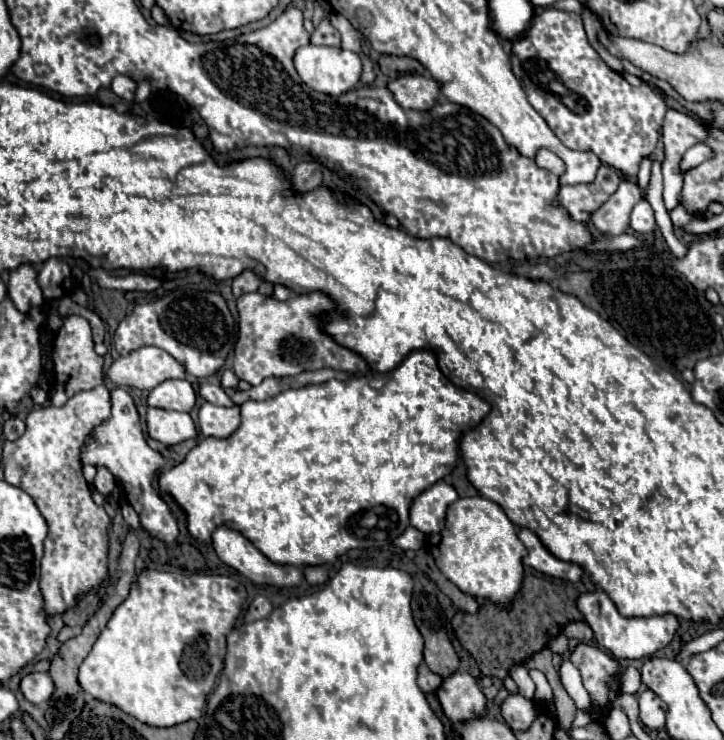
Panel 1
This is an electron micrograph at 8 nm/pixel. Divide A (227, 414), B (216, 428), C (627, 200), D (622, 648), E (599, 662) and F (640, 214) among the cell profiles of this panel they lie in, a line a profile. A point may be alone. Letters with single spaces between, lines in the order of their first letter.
A B
C
D
E
F

